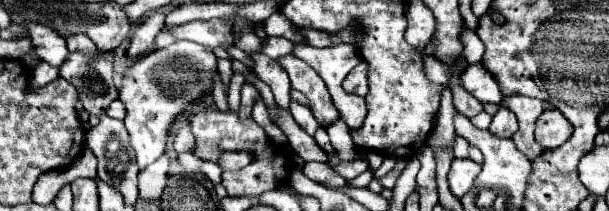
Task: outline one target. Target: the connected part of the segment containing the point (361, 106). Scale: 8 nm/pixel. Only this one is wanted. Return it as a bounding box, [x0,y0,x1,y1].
[333,95,367,129]

